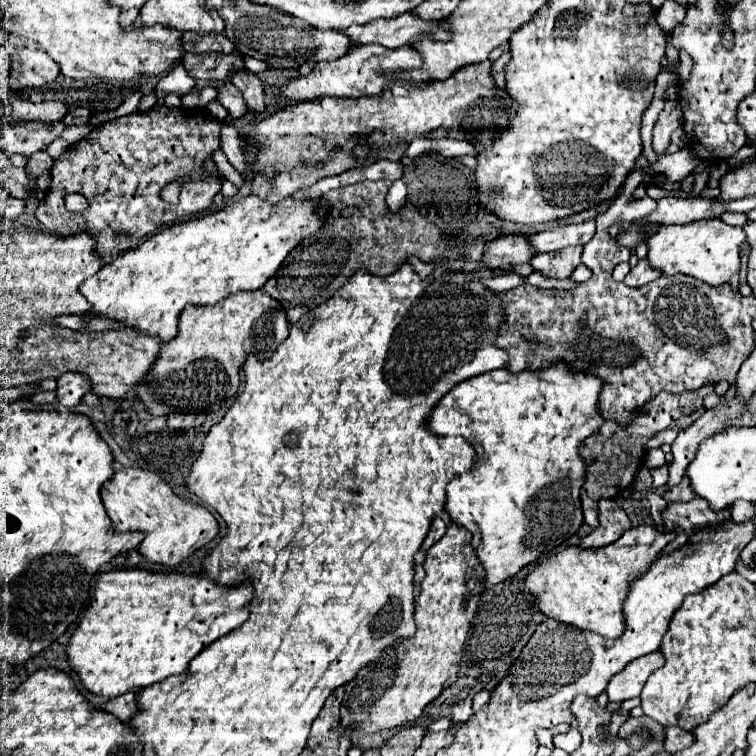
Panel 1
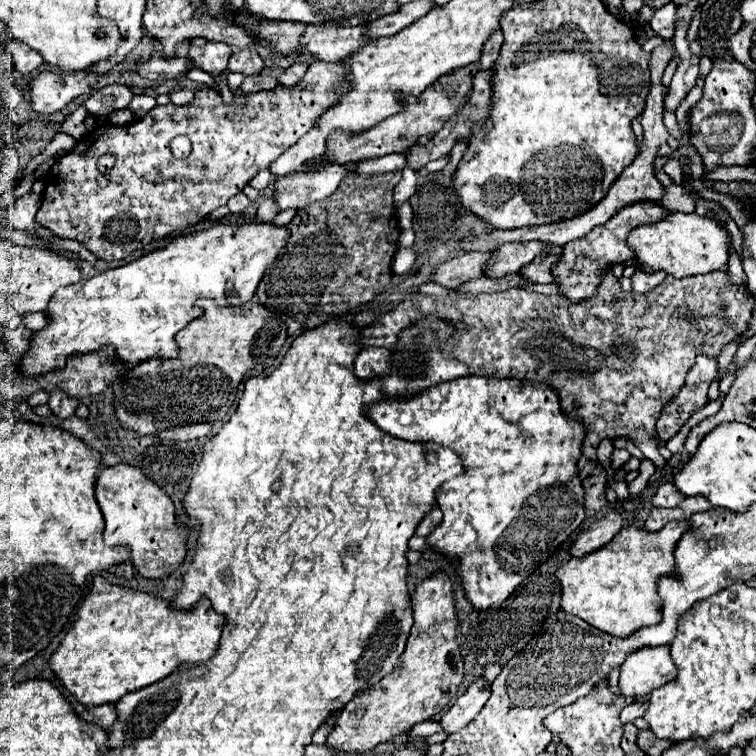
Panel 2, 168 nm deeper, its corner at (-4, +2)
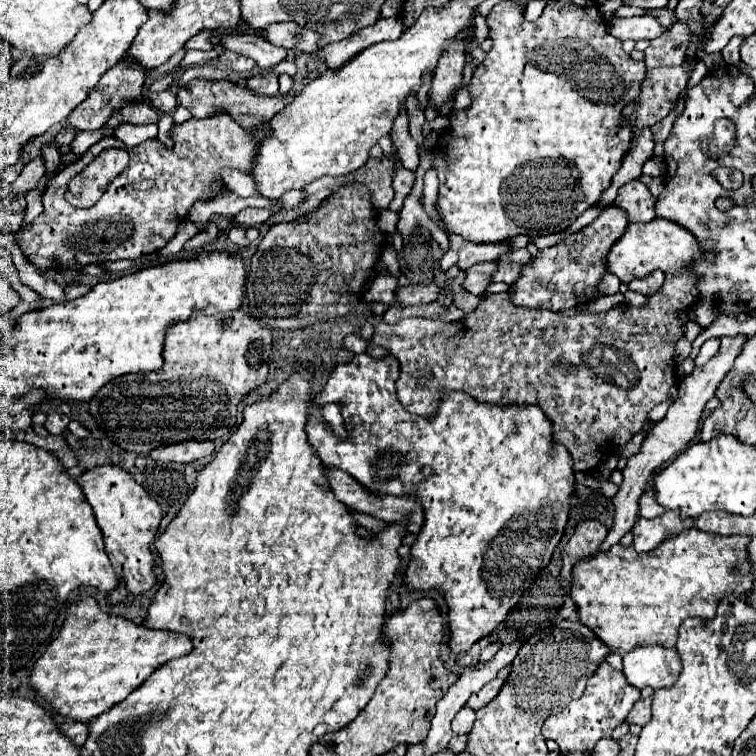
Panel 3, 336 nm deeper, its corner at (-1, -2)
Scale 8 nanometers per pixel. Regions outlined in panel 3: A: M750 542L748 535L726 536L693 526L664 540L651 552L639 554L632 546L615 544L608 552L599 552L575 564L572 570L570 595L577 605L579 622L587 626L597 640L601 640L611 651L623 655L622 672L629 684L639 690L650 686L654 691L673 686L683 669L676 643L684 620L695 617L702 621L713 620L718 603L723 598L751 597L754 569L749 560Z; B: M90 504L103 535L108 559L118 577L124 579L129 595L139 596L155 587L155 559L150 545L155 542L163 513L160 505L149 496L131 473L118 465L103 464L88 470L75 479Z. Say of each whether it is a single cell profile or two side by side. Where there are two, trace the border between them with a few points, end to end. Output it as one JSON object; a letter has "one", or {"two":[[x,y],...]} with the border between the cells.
{"A":{"two":[[675,647],[666,647],[659,644],[638,644],[623,655]]},"B":"one"}

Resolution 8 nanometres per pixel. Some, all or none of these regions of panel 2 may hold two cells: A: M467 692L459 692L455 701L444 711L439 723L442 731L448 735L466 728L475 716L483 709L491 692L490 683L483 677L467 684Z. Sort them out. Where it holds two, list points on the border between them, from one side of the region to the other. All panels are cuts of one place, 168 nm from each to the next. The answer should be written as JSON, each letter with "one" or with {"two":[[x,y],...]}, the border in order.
{"A":"one"}

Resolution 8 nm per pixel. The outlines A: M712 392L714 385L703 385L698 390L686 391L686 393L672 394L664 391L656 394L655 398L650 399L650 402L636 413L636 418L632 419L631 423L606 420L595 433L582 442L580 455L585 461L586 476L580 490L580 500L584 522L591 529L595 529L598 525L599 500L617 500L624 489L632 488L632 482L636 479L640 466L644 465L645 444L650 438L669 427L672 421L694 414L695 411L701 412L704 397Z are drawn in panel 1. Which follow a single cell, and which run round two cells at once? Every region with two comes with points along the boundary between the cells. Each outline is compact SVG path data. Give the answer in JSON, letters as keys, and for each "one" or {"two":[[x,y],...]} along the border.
{"A":"one"}

